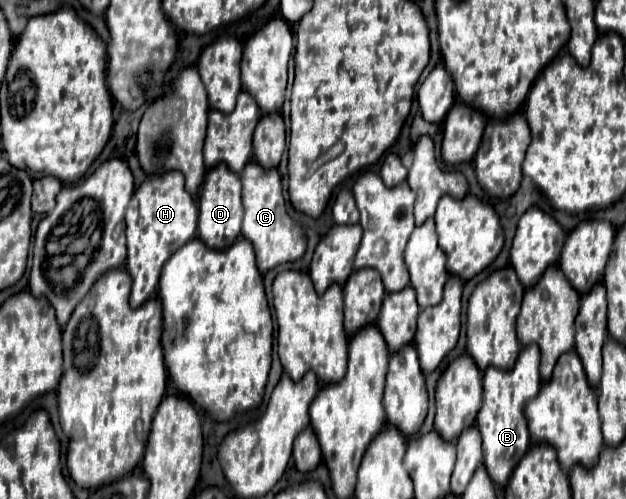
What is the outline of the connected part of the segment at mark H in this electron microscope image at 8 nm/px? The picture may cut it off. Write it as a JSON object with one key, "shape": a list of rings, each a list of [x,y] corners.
{"shape":[[[168,172],[166,176],[150,176],[134,192],[126,210],[126,240],[128,258],[126,270],[132,276],[130,306],[138,308],[150,296],[154,296],[160,270],[164,262],[188,240],[196,236],[198,224],[198,200],[184,190],[180,172]]]}

